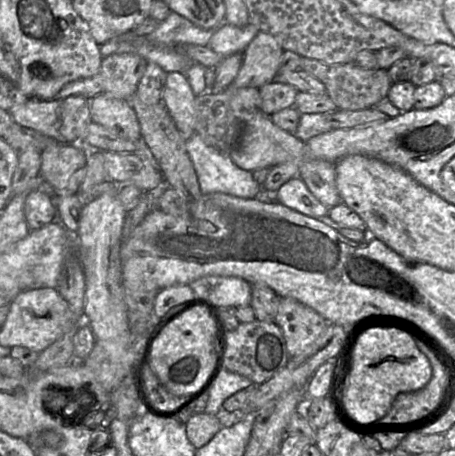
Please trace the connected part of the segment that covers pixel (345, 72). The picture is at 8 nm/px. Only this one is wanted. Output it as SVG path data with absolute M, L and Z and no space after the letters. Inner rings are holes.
M301 56L300 69L320 80L327 94L338 110L362 110L373 107L387 97L392 81L386 69L364 69L353 62L342 64L325 64L315 59Z

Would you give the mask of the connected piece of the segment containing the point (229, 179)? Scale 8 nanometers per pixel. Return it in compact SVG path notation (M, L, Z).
M196 133L185 141L202 194L221 192L246 199L257 196L262 187L253 179L252 172L232 162L229 153L206 145Z

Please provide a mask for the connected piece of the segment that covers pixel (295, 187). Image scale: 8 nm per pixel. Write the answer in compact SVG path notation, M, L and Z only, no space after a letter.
M298 176L288 180L275 192L275 200L315 219L327 218L329 212L329 207L322 204Z

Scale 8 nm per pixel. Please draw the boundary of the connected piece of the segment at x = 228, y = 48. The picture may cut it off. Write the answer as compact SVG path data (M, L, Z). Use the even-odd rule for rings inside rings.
M250 22L242 27L225 23L225 25L210 38L208 47L223 56L243 52L258 32L259 29Z

